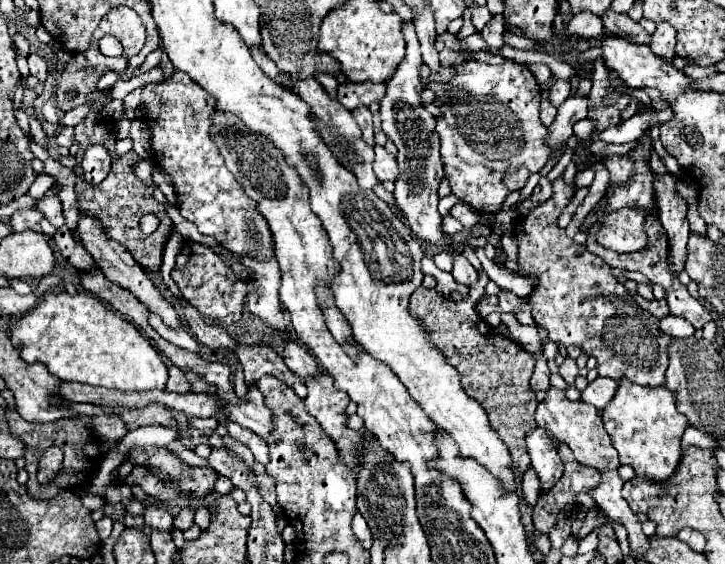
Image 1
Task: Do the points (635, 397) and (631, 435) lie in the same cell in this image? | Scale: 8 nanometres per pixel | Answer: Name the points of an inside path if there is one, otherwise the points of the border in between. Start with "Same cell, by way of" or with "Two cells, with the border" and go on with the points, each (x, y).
Same cell, by way of (628, 417)

